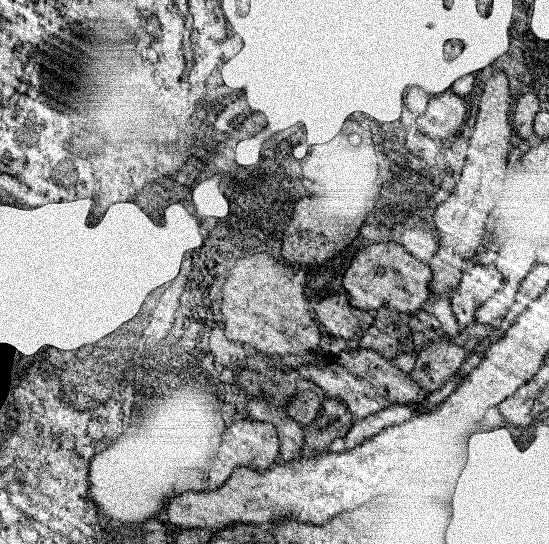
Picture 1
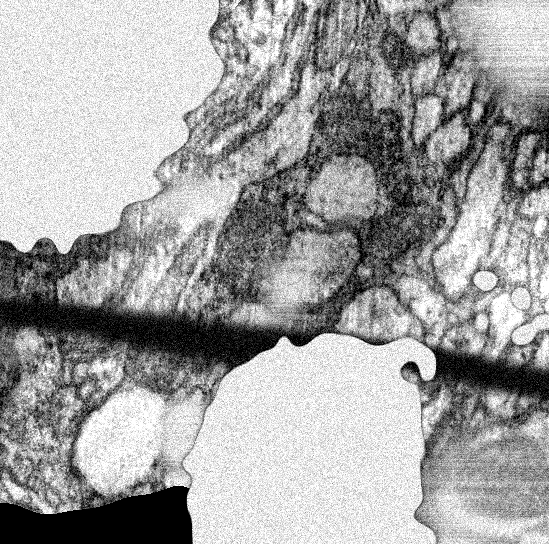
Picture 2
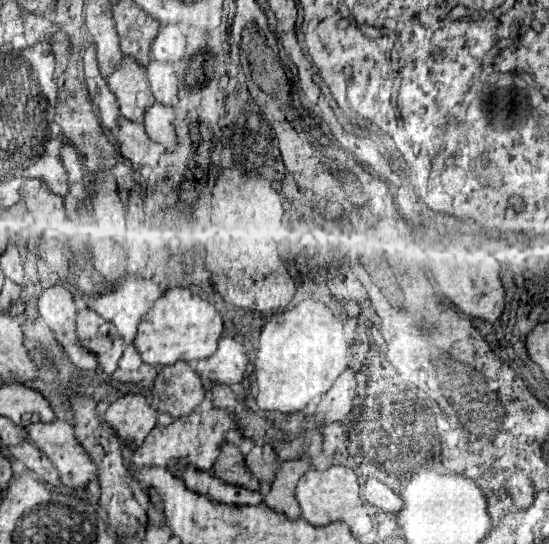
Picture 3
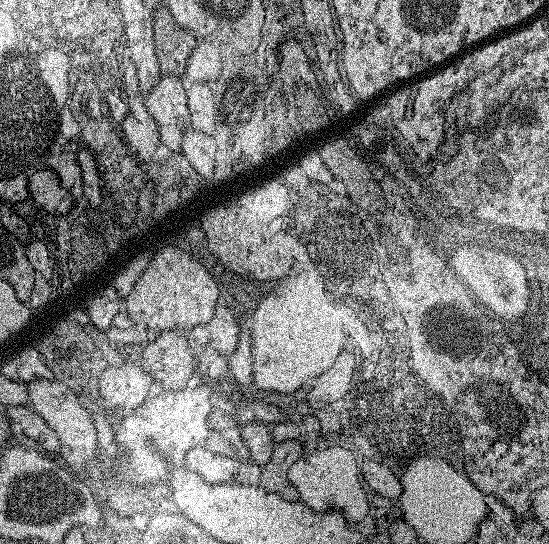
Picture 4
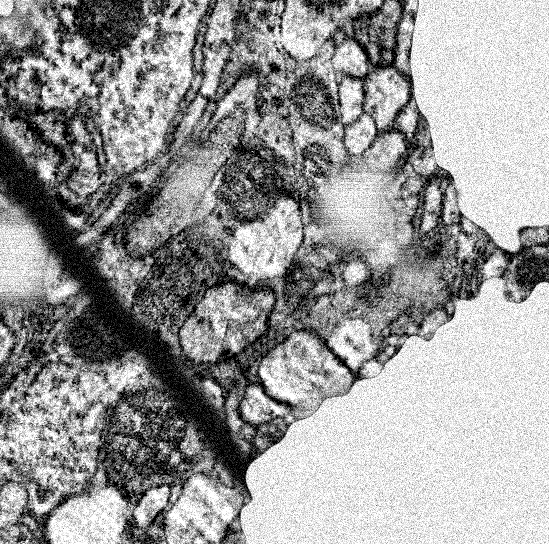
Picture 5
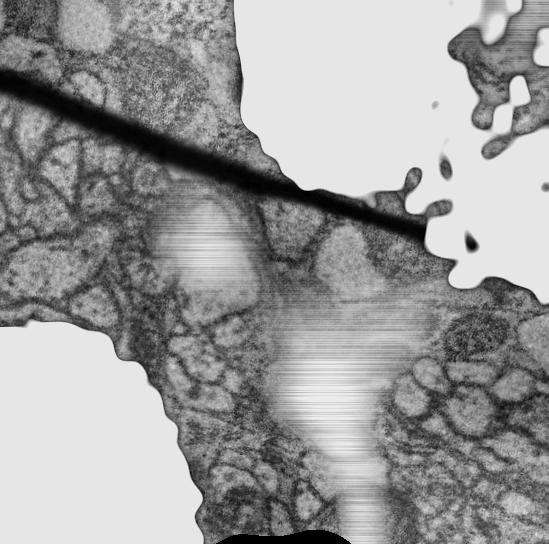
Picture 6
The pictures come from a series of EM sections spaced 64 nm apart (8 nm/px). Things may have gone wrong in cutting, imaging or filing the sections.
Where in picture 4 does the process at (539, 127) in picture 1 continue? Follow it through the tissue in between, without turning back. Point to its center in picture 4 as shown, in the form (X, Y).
(65, 164)

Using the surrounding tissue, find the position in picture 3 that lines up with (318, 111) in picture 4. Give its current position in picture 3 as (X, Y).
(276, 75)

